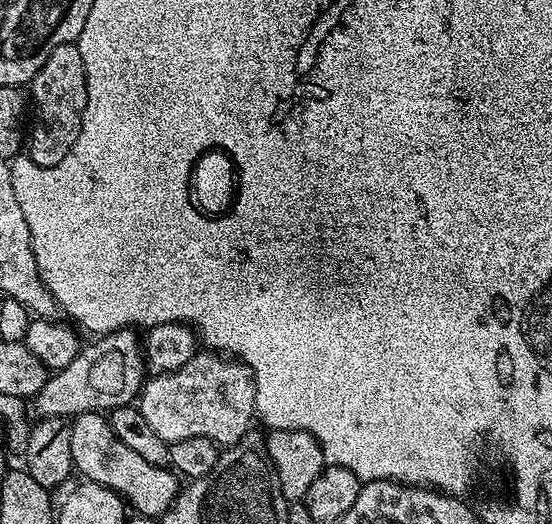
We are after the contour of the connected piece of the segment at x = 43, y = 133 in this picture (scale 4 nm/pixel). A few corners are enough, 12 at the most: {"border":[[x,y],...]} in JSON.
{"border":[[77,44],[56,47],[30,82],[28,155],[60,163],[88,103]]}

